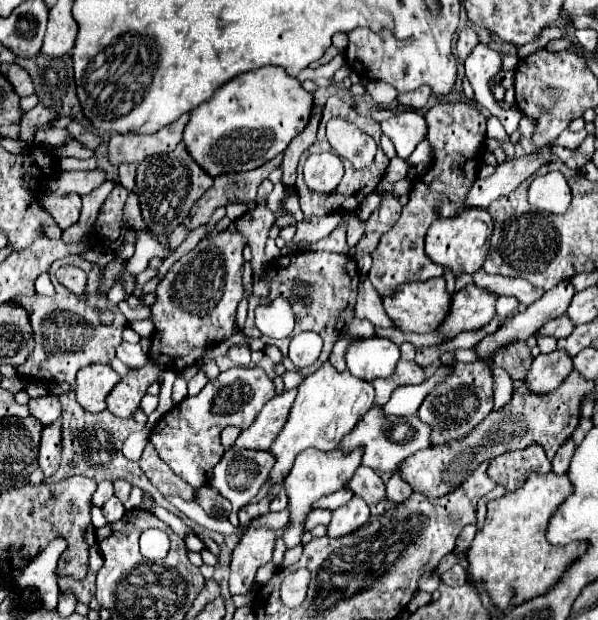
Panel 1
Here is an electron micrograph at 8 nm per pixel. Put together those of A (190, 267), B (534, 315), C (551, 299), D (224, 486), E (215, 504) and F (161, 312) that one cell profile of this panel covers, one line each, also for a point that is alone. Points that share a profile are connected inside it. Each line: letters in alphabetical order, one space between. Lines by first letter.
A F
B C
D
E

